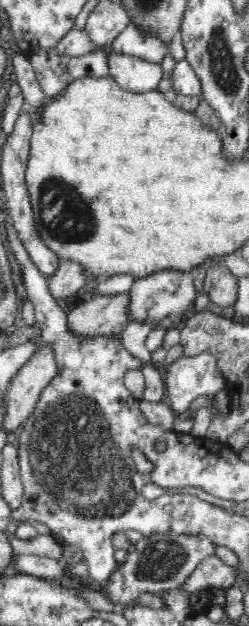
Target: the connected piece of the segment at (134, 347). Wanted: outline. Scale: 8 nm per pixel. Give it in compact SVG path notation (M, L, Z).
M171 318L164 320L162 326L142 326L141 324L126 324L118 333L118 339L121 342L122 348L125 348L134 358L138 358L143 366L153 364L151 352L148 352L145 347L145 340L150 330L160 327L166 330L172 323Z

